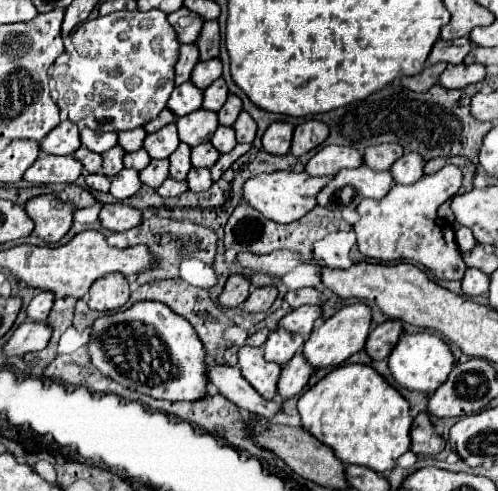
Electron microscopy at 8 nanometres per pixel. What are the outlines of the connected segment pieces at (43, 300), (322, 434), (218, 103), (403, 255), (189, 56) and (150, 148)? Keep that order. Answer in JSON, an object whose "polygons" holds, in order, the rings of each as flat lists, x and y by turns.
{"polygons":[[[40,292,32,298,30,306,28,306,28,318,30,320,36,320,36,322,42,322,48,318,50,310,52,310,52,304,54,304,54,294,52,292]],[[344,364,326,374,298,400,302,428,336,452,344,464,366,466,386,474,410,450,410,406,372,366]],[[218,78,216,82,212,82,206,90,204,90,204,100,202,100,202,108,204,110,212,110,212,112,218,112,224,102,228,98,228,88,224,84,222,78]],[[444,166,432,176,422,176,412,186,396,184,388,196,380,200,364,200,358,204,360,220,354,224,358,236,358,250,362,256,378,262,410,262,422,264,438,280,462,280,466,264,462,260,456,238,452,242,450,228,444,228,438,218,438,208,456,196,462,186,462,170,456,166]],[[182,44,180,46,180,54,178,54,178,62,176,62,176,86,184,84,190,80,190,74,194,70,194,66,198,64,198,50,194,44]],[[168,124,144,138,144,150,150,154,150,158,168,158,178,148,178,144,180,140,176,134,176,124]]]}

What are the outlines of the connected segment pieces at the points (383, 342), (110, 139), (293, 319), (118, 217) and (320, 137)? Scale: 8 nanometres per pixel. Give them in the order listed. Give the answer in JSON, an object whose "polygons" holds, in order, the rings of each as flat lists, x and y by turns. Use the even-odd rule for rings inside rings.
{"polygons":[[[388,320,380,326,376,326,366,342,366,352,374,358,374,360,384,360,388,358,388,354,392,352,392,348,396,346,398,338,402,334,402,324,398,320]],[[82,128,80,130,80,142,88,150,102,154,104,150,110,150,112,146,116,146,118,138,116,138,116,134,104,134,104,132,94,132,94,130]],[[300,306,296,310,292,310,290,314,286,314,282,320,280,320,280,326,286,328,288,332,296,332,296,334,302,334,304,340,308,340,312,328,314,328,314,322,322,318,322,308,320,306]],[[106,204,106,206,102,206,100,222,104,228,108,228,112,232,124,232,124,230,140,226,142,212,138,208,126,206,126,204]],[[306,120,306,122,298,124,296,130,294,130,290,154,292,156,302,156,302,154,310,152,312,148,320,146,326,138,328,138,328,126,324,122]]]}

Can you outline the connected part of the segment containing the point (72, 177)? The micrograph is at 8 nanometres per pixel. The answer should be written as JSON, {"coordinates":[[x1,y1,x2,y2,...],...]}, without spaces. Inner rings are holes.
{"coordinates":[[40,156,26,172,24,172,24,180,30,184,72,184,76,182,76,178,82,174,82,166,78,160,74,160,72,156]]}

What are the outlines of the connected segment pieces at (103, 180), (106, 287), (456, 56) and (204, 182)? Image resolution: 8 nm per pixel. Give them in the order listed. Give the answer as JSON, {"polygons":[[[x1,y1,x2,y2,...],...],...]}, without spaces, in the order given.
{"polygons":[[[88,174,86,176,86,186,92,188,92,190,108,192,110,190,110,178,106,178,104,174]],[[108,274,96,280,88,294,90,310,98,312,112,312,122,308,130,298,128,280,122,274]],[[462,37,450,42,438,40,428,56,428,64,436,64,436,62,448,62,448,64,460,64,464,60,464,56,470,52,472,44,469,37]],[[190,168,188,176,186,176,186,182,188,182,188,190,204,192,204,190,208,190,212,186,210,170,208,168]]]}

